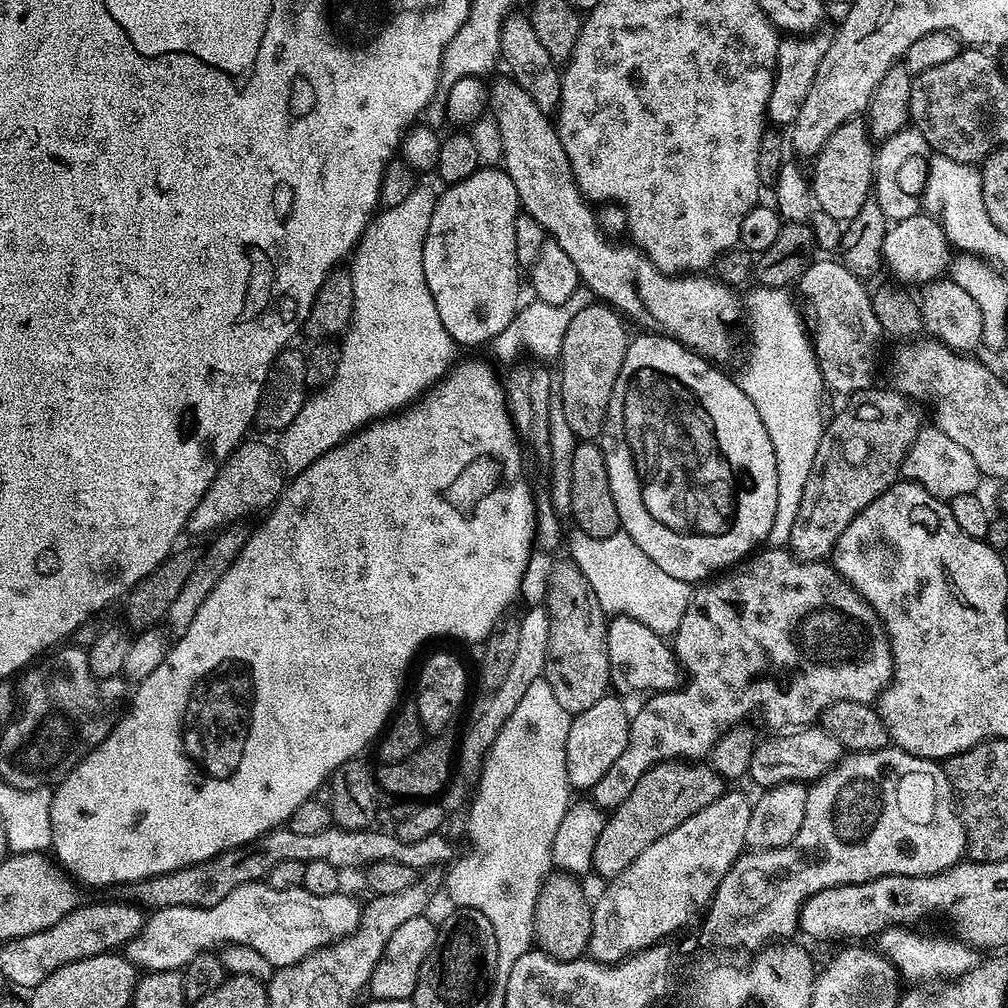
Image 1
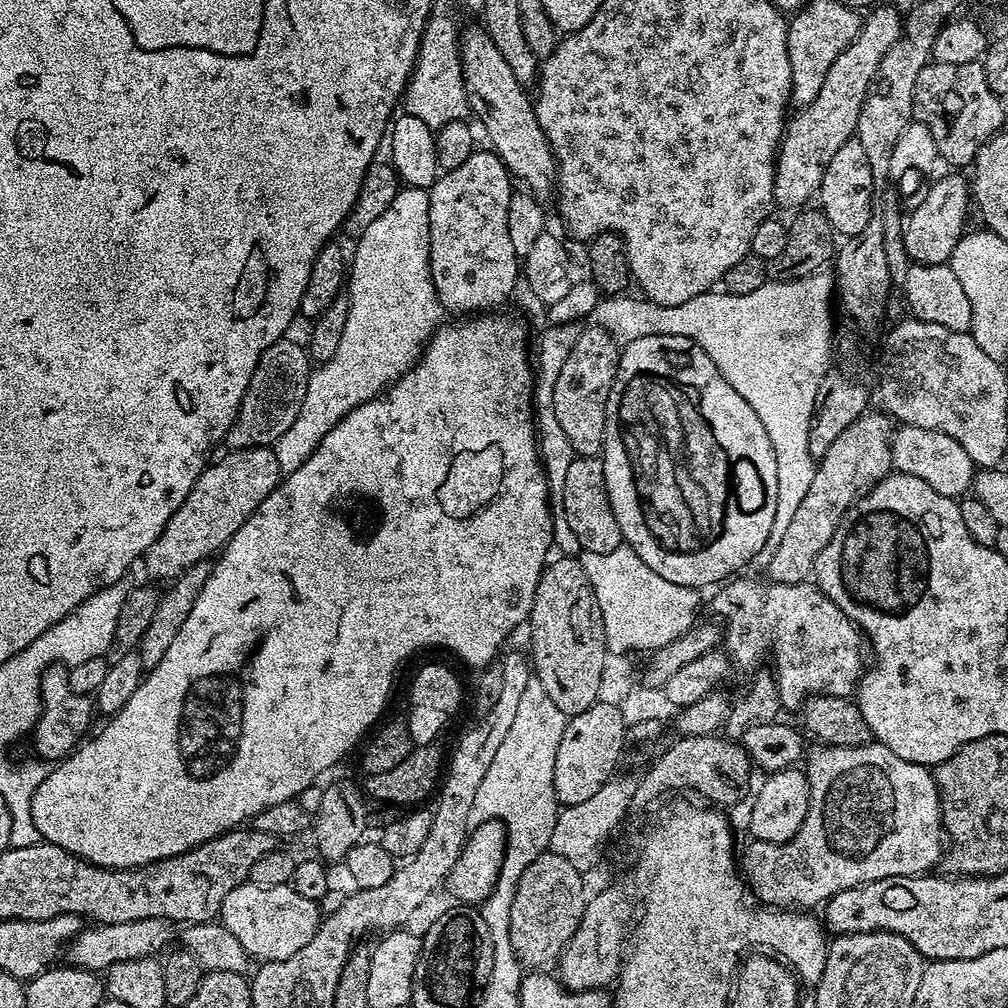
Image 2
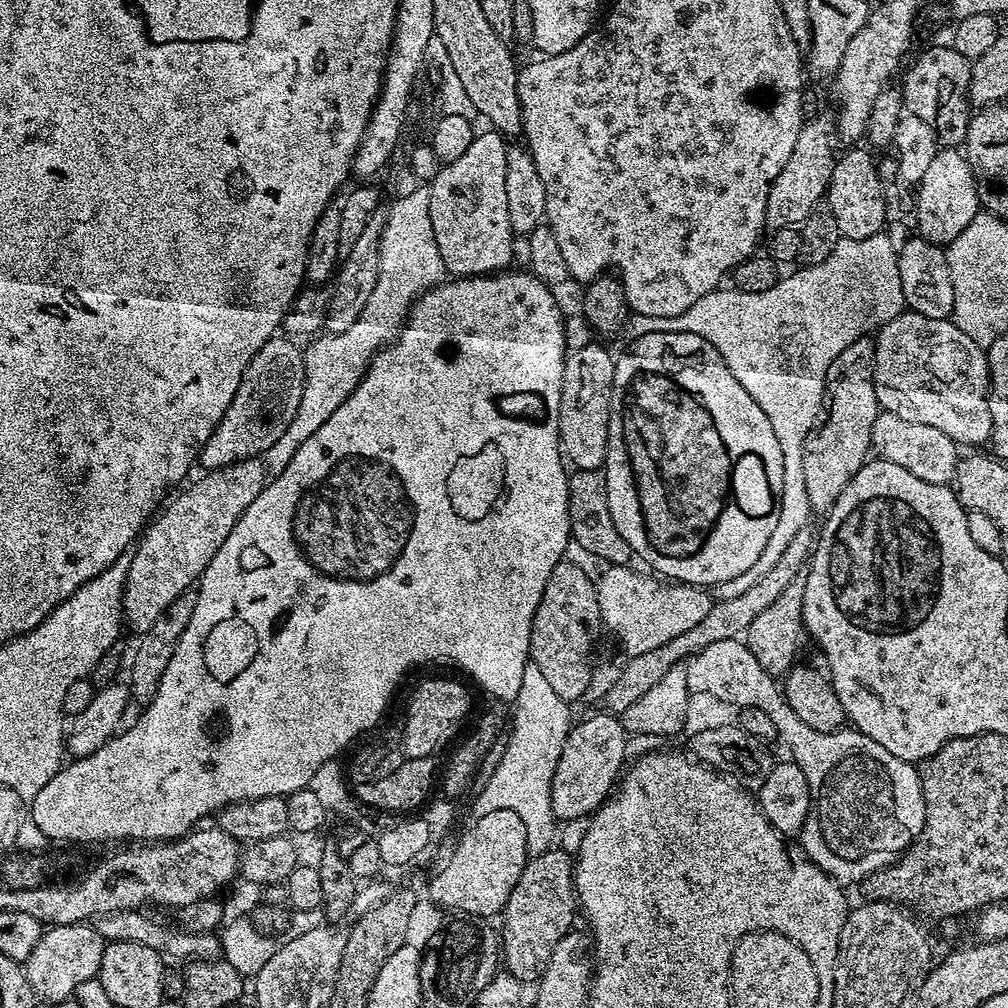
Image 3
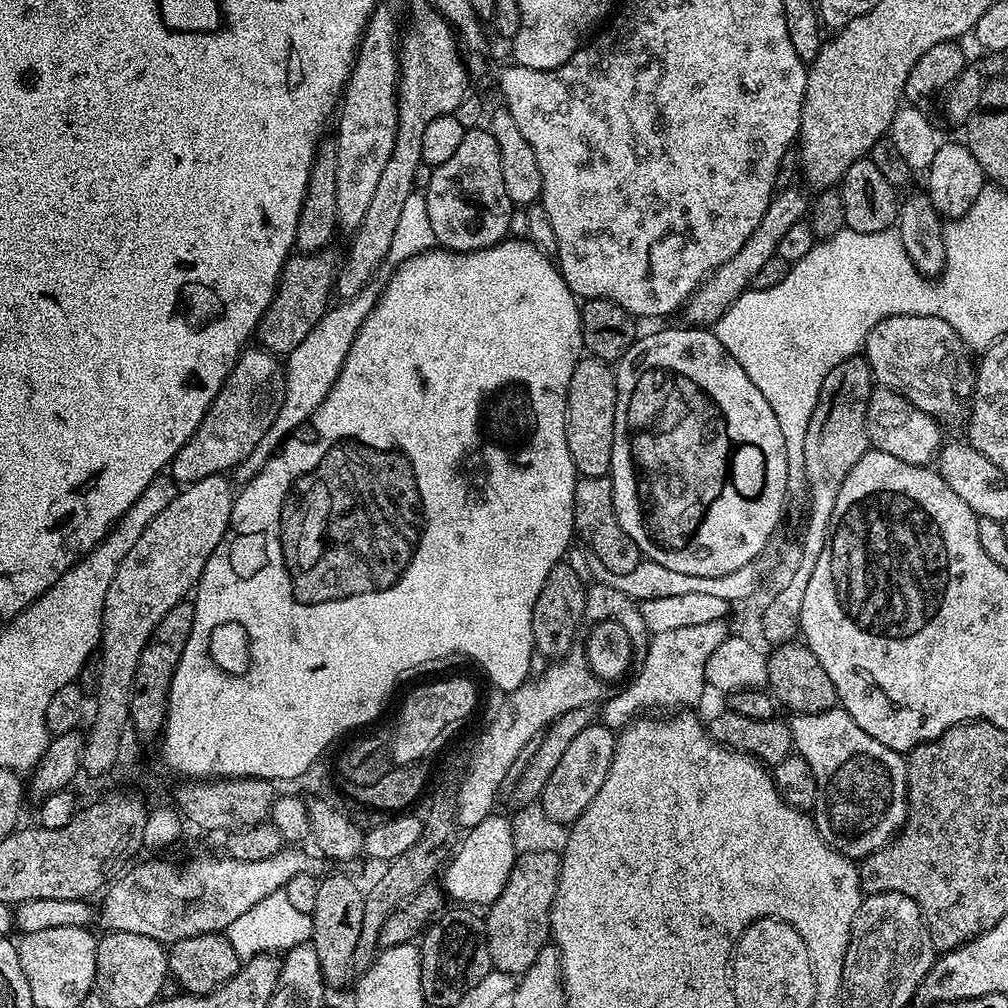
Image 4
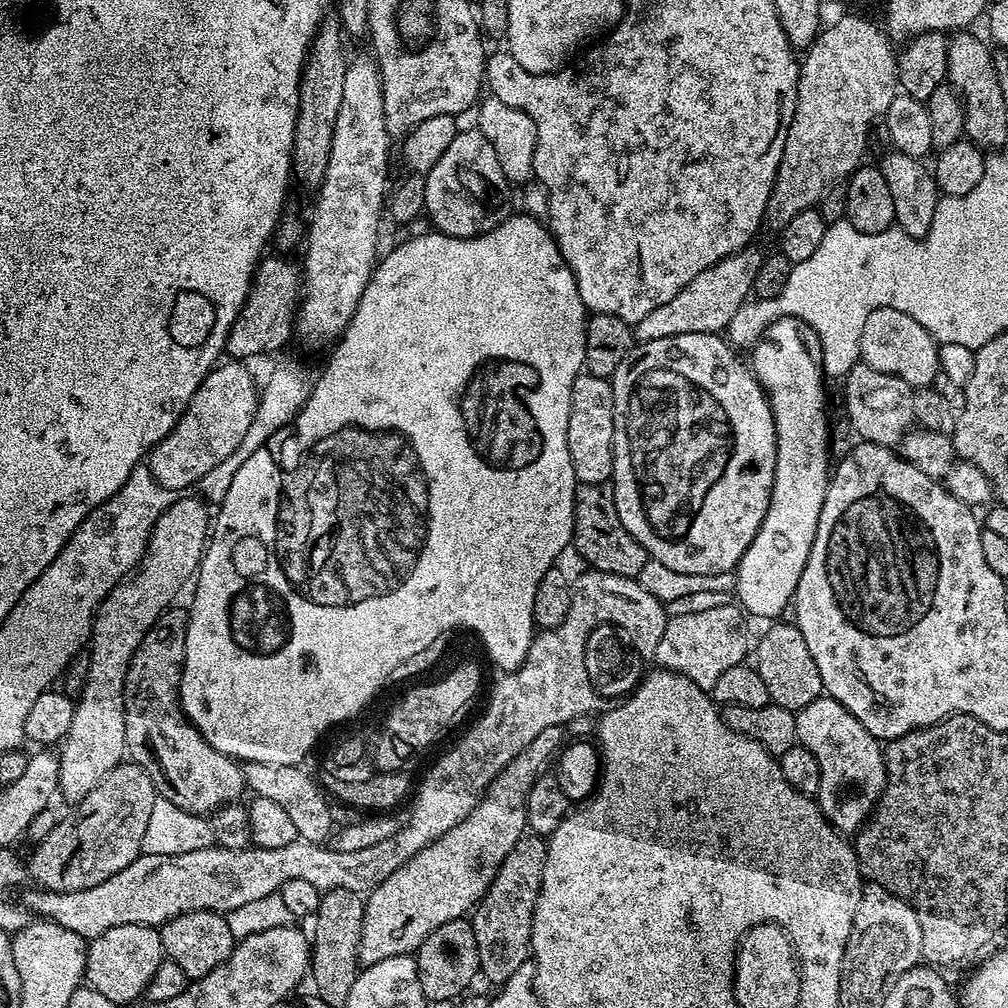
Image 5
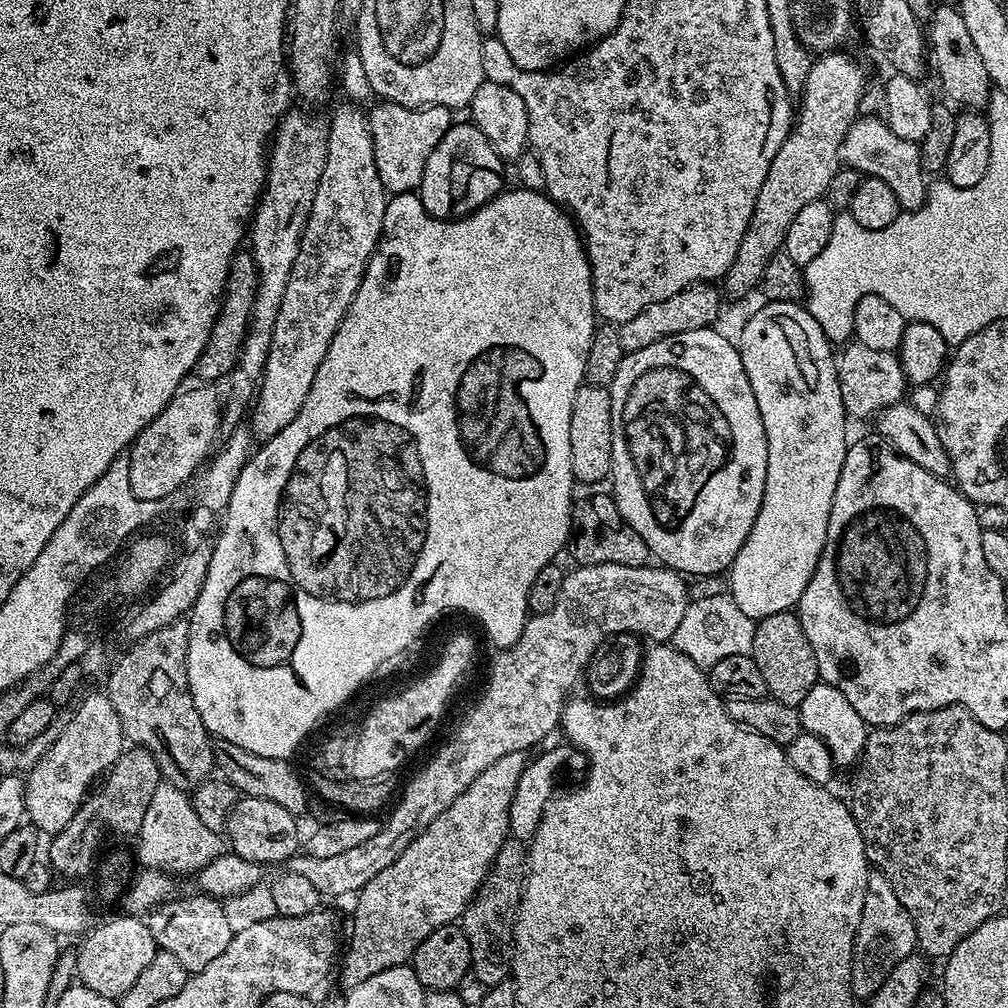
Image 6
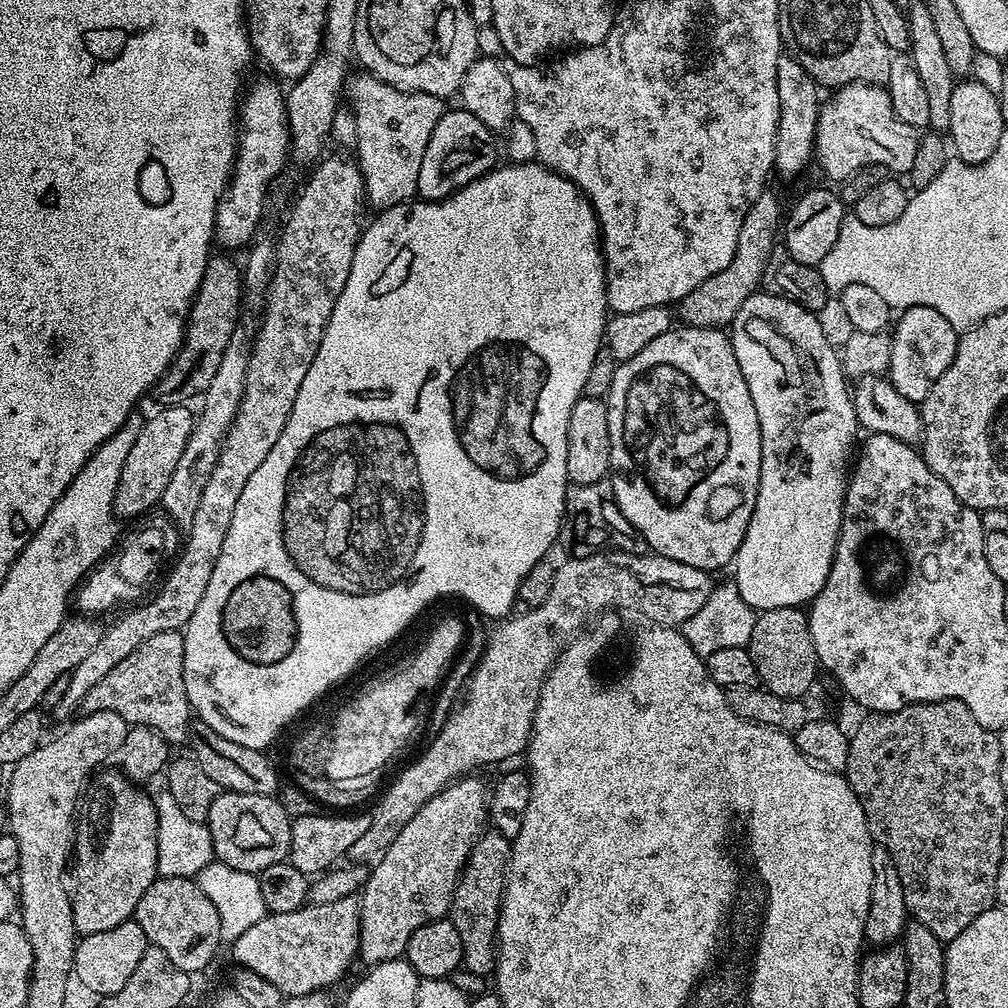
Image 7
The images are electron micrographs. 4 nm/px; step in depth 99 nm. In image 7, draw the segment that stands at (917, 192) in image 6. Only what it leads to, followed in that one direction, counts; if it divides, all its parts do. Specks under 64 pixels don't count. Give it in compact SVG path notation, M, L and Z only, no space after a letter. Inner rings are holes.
M852 83L837 87L832 97L820 105L820 117L816 127L815 163L835 182L843 182L850 174L871 164L885 164L889 173L904 174L914 166L914 154L918 154L917 129L911 128L894 114L894 106L888 97L887 87L878 84Z

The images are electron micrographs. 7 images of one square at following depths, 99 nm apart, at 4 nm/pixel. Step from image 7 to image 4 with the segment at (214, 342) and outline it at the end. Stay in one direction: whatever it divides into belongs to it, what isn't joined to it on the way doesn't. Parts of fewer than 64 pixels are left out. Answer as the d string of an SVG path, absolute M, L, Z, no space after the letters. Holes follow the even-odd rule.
M332 250L289 256L276 283L274 298L258 325L258 340L260 336L259 343L265 351L280 358L287 357L296 349L298 342L318 326L330 307L328 295L333 295L337 271L338 256L336 260Z

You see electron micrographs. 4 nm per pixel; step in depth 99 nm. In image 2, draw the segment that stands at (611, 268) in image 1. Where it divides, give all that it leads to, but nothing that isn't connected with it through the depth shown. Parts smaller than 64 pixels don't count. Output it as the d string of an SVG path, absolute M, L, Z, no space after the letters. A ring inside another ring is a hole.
M483 27L468 28L459 33L460 68L464 71L464 93L468 96L468 106L473 117L481 119L486 126L487 143L491 151L499 156L508 167L509 173L517 181L521 180L527 191L547 197L548 191L557 187L556 155L550 142L538 126L536 105L533 97L526 93L525 85L514 78L506 58L494 46L490 34Z

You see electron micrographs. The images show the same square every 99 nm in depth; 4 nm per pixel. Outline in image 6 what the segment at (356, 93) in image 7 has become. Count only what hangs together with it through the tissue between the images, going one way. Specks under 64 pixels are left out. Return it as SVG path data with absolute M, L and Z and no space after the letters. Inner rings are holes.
M376 102L366 113L369 136L373 140L374 162L385 191L388 194L416 192L426 170L426 158L434 154L434 146L442 142L446 130L454 123L453 109L442 106L407 108L401 104Z

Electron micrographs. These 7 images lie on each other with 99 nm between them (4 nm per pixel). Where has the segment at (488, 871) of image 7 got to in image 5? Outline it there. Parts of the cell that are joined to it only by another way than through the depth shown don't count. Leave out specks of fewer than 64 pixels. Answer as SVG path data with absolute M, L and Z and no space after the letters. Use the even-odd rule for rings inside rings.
M525 834L506 854L486 894L471 913L474 942L478 942L479 975L499 986L529 959L532 947L532 915L542 886L542 866L548 846L543 836Z

